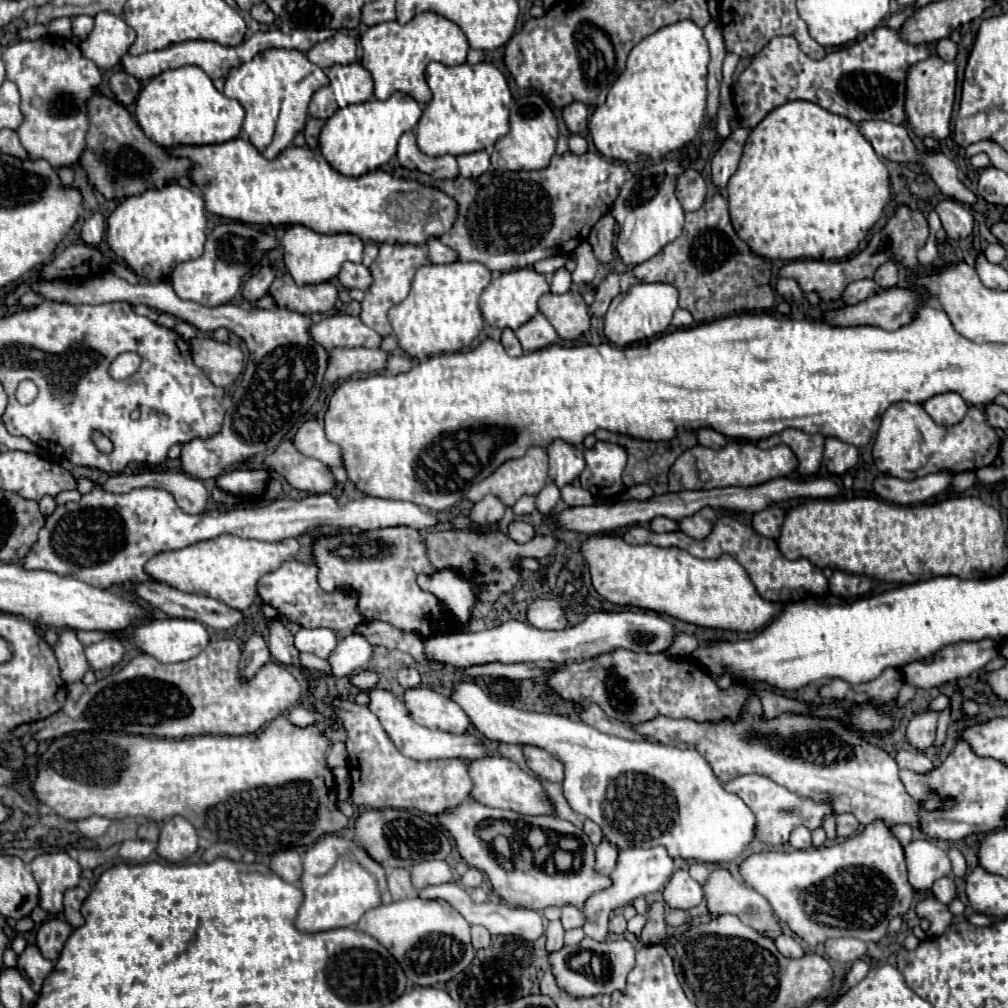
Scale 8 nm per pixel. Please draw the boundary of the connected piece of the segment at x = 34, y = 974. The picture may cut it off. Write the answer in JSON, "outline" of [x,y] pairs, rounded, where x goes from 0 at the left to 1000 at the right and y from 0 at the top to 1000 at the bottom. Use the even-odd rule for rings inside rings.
{"outline":[[[27,938],[27,941],[17,951],[17,961],[21,961],[23,967],[29,969],[33,983],[39,985],[43,971],[53,963],[53,953],[45,951],[37,938]]]}

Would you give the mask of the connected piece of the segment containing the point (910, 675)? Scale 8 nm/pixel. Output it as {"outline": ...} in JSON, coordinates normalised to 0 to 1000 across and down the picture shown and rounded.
{"outline":[[[973,634],[973,636],[951,636],[945,640],[936,642],[936,646],[932,646],[928,650],[928,654],[924,658],[902,658],[896,662],[896,670],[898,676],[906,682],[916,682],[916,684],[924,684],[930,682],[934,678],[939,676],[949,676],[953,672],[961,672],[967,666],[973,666],[983,654],[987,654],[991,650],[989,638],[985,634]]]}

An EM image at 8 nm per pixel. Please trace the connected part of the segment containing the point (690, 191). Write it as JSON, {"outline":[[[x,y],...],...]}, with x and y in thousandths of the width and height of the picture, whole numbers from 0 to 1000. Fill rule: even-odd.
{"outline":[[[682,166],[670,184],[670,193],[680,209],[691,209],[699,199],[701,184],[698,177],[686,166]]]}

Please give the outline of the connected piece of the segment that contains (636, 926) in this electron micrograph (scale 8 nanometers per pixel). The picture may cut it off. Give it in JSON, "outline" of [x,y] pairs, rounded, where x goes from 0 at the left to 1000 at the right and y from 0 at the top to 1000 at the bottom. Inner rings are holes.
{"outline":[[[630,908],[628,912],[622,914],[622,924],[628,926],[630,930],[634,930],[636,928],[636,922],[640,920],[640,916],[642,916],[642,910],[640,908]]]}

